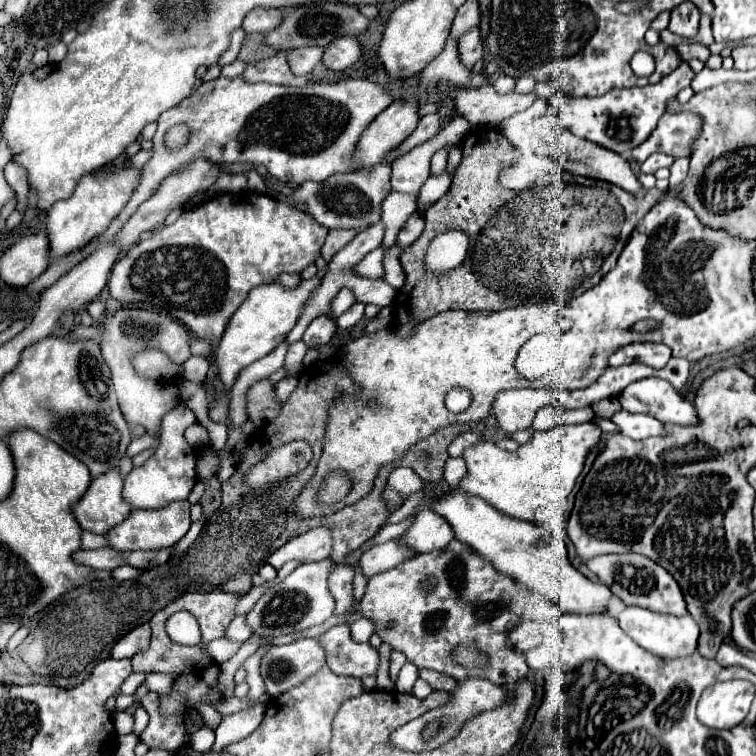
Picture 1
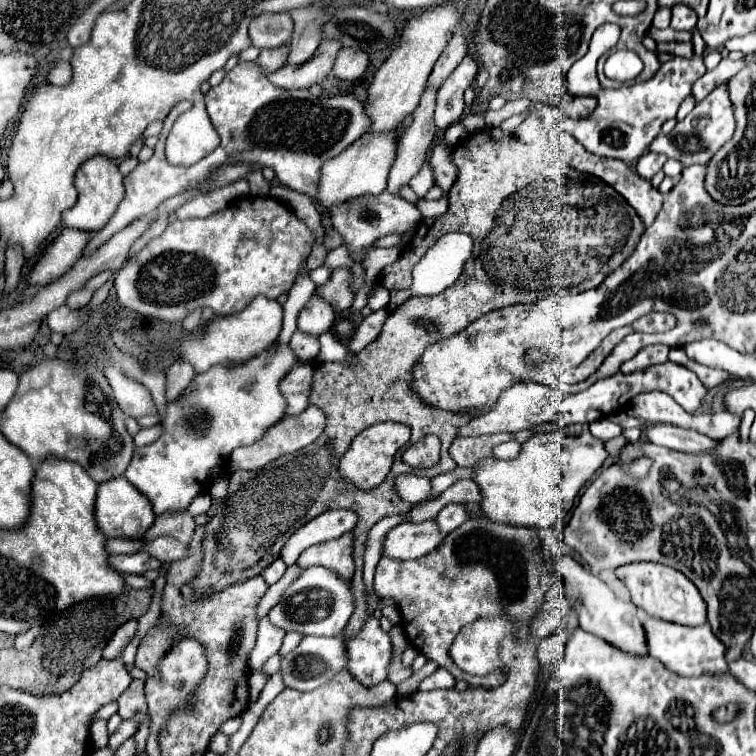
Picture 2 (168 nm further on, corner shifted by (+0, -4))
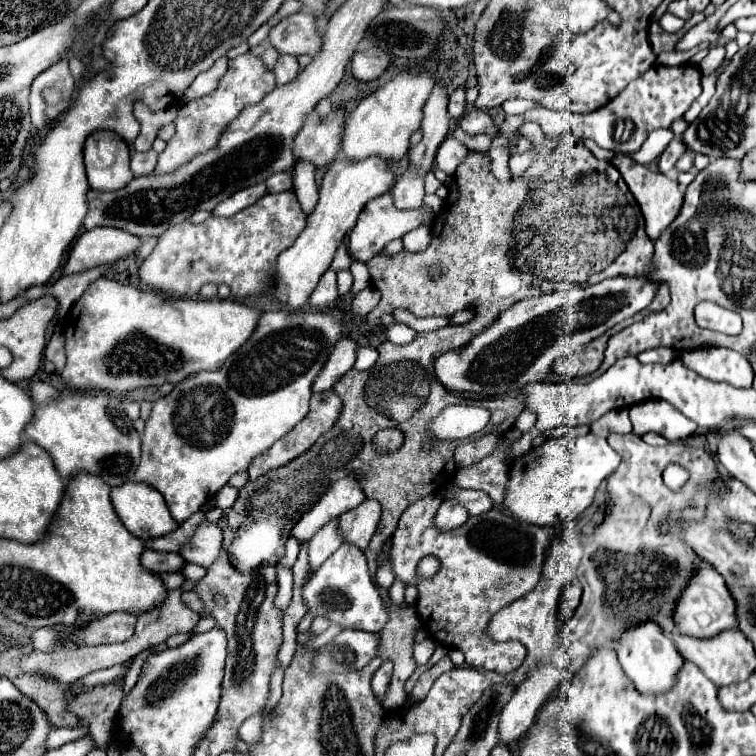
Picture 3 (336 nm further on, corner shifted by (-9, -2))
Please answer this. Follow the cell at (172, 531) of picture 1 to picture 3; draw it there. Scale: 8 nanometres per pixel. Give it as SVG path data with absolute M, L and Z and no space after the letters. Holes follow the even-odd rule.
M205 523L195 531L189 543L179 551L187 563L197 563L201 567L209 567L221 551L223 545L223 531L215 523Z

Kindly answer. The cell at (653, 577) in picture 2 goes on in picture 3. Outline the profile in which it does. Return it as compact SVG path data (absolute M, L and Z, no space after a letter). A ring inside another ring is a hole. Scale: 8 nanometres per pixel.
M707 563L695 571L691 583L687 583L677 607L675 607L675 623L681 635L689 635L695 639L711 639L727 629L739 629L737 621L737 603L725 583L725 579Z

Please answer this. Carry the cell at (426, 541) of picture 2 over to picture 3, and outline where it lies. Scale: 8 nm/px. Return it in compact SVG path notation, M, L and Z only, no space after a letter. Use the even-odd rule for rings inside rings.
M445 499L437 511L435 525L443 531L449 531L449 529L463 525L467 521L467 517L469 517L469 513L467 513L467 509L463 509L463 505L455 503L455 499Z

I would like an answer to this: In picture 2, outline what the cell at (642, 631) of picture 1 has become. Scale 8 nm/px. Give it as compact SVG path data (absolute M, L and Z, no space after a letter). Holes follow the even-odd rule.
M644 617L642 627L646 633L646 647L648 653L658 659L666 669L678 673L678 675L702 675L702 673L718 673L726 671L726 659L724 659L724 645L714 637L708 623L698 627L686 627L670 621L660 621L656 617Z

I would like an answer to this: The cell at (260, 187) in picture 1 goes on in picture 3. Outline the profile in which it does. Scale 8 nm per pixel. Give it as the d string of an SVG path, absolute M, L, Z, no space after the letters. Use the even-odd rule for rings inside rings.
M289 171L285 173L275 173L267 181L269 193L281 193L281 191L291 191L293 189L293 175Z

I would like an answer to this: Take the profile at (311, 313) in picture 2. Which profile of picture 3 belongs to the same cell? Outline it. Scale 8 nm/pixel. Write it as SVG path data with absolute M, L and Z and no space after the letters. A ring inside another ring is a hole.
M327 269L321 275L321 279L319 279L319 283L317 283L317 287L311 295L311 309L329 307L337 297L339 297L339 293L337 293L337 273Z

